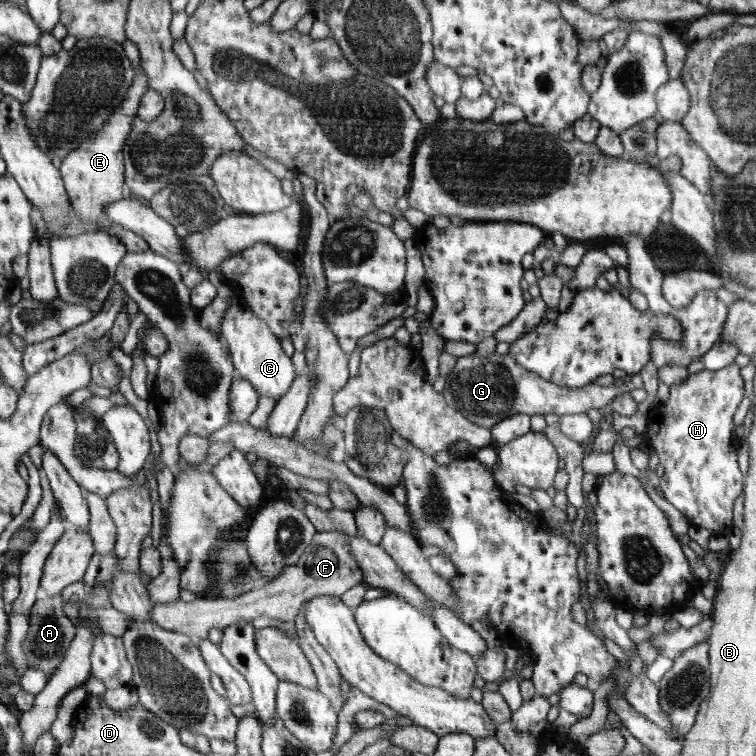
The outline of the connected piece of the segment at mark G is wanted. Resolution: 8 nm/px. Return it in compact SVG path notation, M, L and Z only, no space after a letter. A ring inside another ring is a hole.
M493 353L485 358L466 355L458 357L452 372L446 377L442 399L447 406L460 412L467 420L478 427L492 429L502 420L513 415L566 414L588 413L592 409L609 408L616 396L629 394L631 384L616 386L595 386L593 383L584 388L564 388L553 384L531 372L507 354Z

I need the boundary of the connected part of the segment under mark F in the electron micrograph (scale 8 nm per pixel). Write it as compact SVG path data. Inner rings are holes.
M339 531L316 532L311 546L307 548L298 563L286 567L280 576L272 582L264 583L234 598L206 599L197 597L191 602L176 600L172 604L158 604L152 610L152 620L160 628L171 629L172 632L183 633L193 639L208 636L212 628L228 628L238 620L254 620L260 616L278 618L282 621L295 622L299 608L318 594L342 596L350 587L364 582L364 574L358 561L352 555L346 534Z

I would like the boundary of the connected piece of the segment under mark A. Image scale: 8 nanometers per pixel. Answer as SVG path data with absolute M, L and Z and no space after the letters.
M40 593L38 600L31 608L28 633L26 633L26 639L22 643L22 653L26 658L26 663L30 669L42 670L50 678L56 668L64 661L74 636L76 636L76 625L68 619L64 612L62 594L47 596Z

